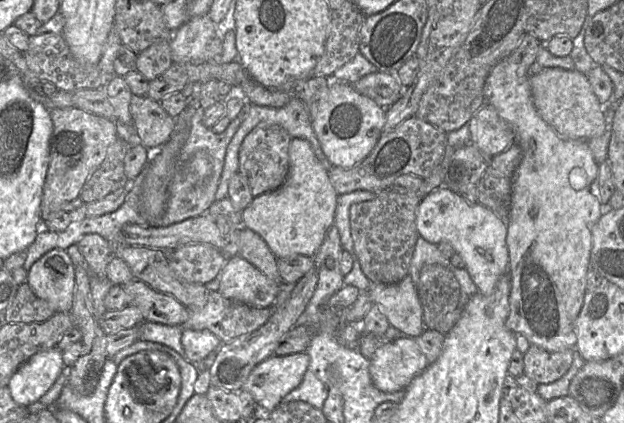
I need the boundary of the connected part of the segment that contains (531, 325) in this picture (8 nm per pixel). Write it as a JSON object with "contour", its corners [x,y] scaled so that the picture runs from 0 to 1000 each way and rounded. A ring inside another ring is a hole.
{"contour":[[[813,137],[796,149],[779,184],[776,201],[777,243],[787,248],[796,262],[800,277],[811,288],[827,319],[827,338],[837,355],[837,376],[821,421],[821,473],[817,506],[813,522],[811,574],[816,593],[816,648],[819,664],[819,686],[816,702],[816,747],[811,759],[811,773],[825,792],[840,792],[851,816],[870,823],[881,832],[897,832],[910,825],[923,827],[923,757],[933,728],[939,693],[941,645],[946,636],[946,598],[949,586],[949,537],[963,513],[962,473],[955,459],[958,433],[958,388],[950,364],[934,329],[912,329],[891,314],[864,272],[854,241],[849,208],[849,177],[830,180],[827,151],[817,147]],[[918,400],[934,400],[941,416],[941,440],[933,449],[921,449],[913,433],[913,411]]]}

